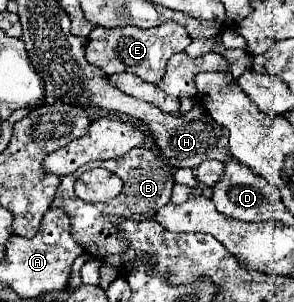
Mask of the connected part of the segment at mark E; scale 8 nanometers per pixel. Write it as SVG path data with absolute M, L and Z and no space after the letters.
M166 22L158 28L138 28L138 26L122 26L122 28L102 28L96 26L86 42L86 60L100 70L104 70L108 76L116 72L132 72L140 76L144 82L158 84L164 78L166 62L172 54L184 52L184 48L190 44L190 36L180 24Z

